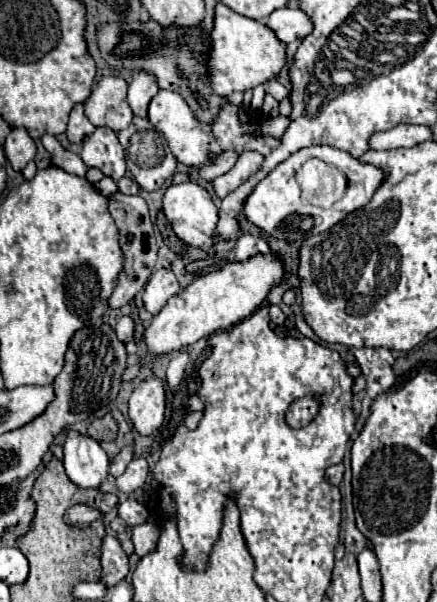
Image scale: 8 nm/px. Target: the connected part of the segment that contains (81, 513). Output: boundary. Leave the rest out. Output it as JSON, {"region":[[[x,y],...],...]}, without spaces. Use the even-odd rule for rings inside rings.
{"region":[[[71,506],[69,508],[69,514],[67,514],[67,522],[71,524],[81,524],[81,526],[87,526],[89,522],[97,520],[101,514],[97,508],[91,508],[91,506]]]}

